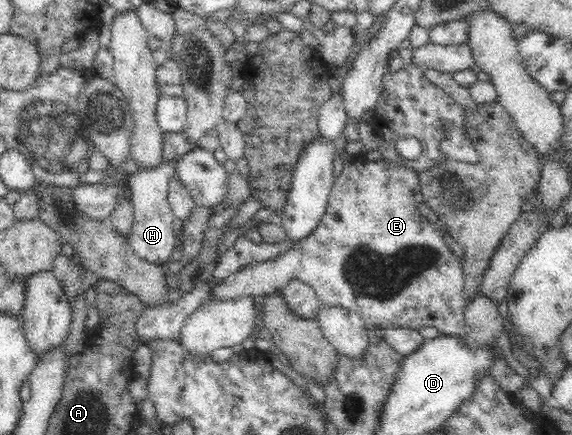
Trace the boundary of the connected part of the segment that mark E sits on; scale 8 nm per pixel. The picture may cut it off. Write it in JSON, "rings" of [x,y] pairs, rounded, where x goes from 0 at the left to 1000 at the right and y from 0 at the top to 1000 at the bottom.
{"rings":[[[607,363],[601,370],[594,402],[586,405],[580,414],[566,494],[559,503],[559,515],[545,531],[545,538],[530,547],[521,561],[510,561],[510,566],[500,570],[481,593],[444,602],[435,611],[404,628],[399,637],[386,644],[383,655],[378,655],[378,664],[367,674],[365,683],[407,685],[418,678],[469,680],[479,671],[490,674],[503,651],[519,641],[551,669],[552,683],[561,692],[561,701],[568,701],[570,706],[596,706],[598,710],[614,715],[619,724],[631,729],[645,754],[664,752],[677,756],[706,752],[727,759],[740,749],[752,749],[762,752],[771,770],[808,770],[813,775],[813,697],[808,683],[808,616],[799,591],[780,566],[773,536],[762,526],[760,517],[734,492],[731,483],[734,467],[741,467],[741,462],[733,437],[733,411],[727,393],[699,384],[677,368],[643,370],[638,363]]]}

